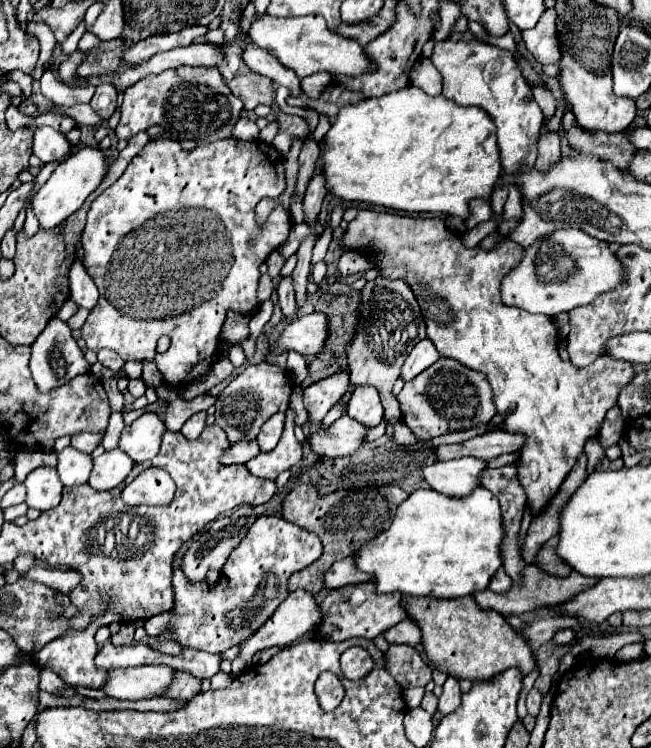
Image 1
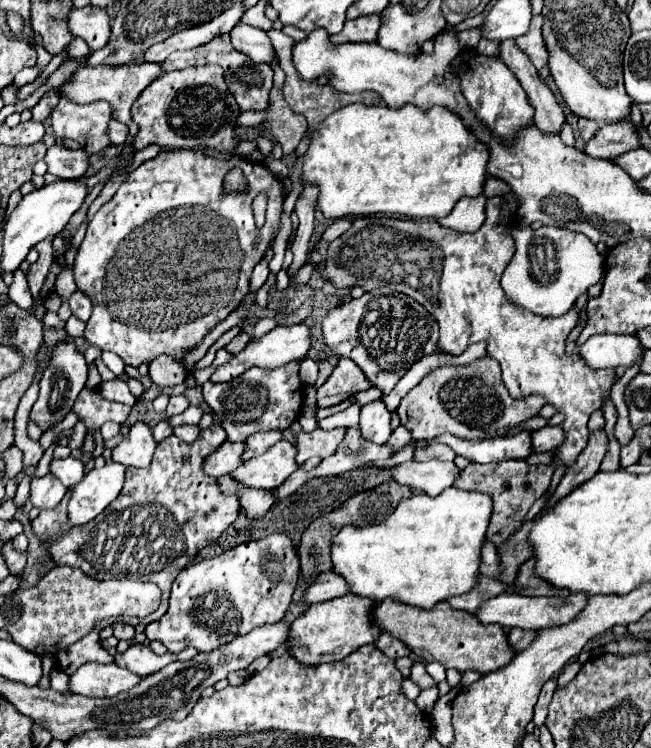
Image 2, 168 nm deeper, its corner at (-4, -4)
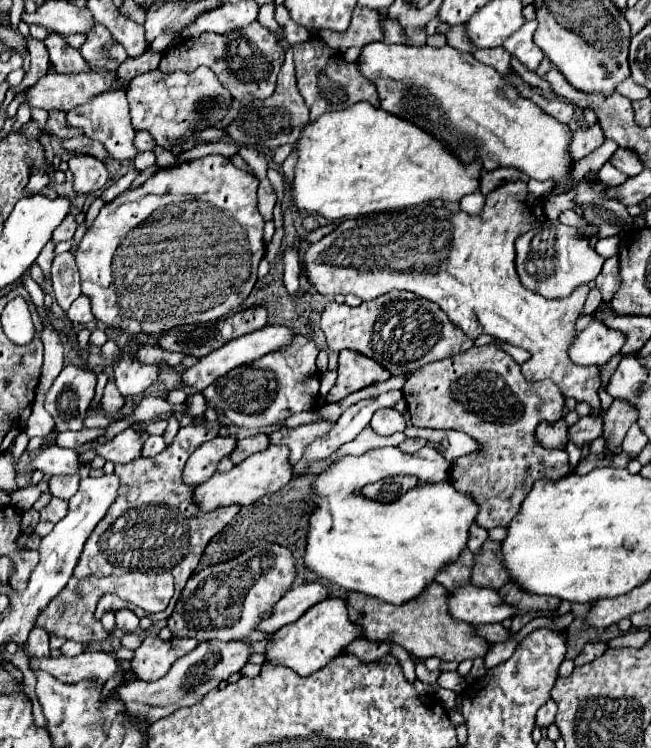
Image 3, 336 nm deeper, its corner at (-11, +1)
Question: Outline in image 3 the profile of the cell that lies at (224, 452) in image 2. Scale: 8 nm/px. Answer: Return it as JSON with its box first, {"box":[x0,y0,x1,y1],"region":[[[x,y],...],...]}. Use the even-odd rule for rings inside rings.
{"box":[183,437,235,487],"region":[[[215,437],[195,449],[195,453],[185,463],[183,483],[195,487],[207,481],[217,471],[217,463],[221,461],[221,457],[229,455],[235,449],[235,443],[235,437]]]}

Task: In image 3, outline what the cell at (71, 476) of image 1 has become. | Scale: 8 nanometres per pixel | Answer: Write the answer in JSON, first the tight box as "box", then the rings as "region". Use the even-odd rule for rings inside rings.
{"box":[31,445,79,477],"region":[[[49,445],[49,447],[41,449],[39,453],[35,453],[35,457],[31,459],[31,467],[35,471],[49,475],[49,477],[77,473],[77,469],[79,469],[77,451],[63,449],[57,445]]]}

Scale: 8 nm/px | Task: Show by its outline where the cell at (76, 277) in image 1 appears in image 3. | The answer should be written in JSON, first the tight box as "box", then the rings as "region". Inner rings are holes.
{"box":[67,295,93,323],"region":[[[85,295],[77,297],[73,301],[73,305],[69,307],[67,317],[73,323],[89,323],[89,321],[93,321],[93,313],[91,313],[91,307],[89,307],[89,299]]]}

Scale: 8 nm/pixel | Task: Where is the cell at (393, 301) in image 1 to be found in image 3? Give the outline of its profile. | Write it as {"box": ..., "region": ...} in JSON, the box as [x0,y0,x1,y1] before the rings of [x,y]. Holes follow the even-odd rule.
{"box":[321,291,469,375],"region":[[[391,291],[359,307],[331,301],[321,313],[321,329],[333,351],[359,351],[387,367],[391,375],[399,375],[399,371],[413,373],[425,363],[451,357],[469,347],[469,337],[449,321],[437,303],[409,291]]]}

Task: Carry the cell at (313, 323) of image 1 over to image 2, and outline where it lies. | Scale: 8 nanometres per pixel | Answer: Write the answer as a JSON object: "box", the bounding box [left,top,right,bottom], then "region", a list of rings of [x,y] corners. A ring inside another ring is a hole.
{"box":[210,324,312,382],"region":[[[294,324],[294,326],[276,326],[274,330],[270,330],[268,334],[264,334],[260,340],[256,342],[250,342],[240,354],[236,354],[230,362],[226,362],[224,366],[218,366],[214,370],[214,374],[210,376],[210,382],[230,382],[234,378],[238,378],[240,374],[244,374],[246,370],[258,366],[258,368],[280,368],[292,360],[304,360],[308,356],[312,348],[312,334],[310,334],[310,328],[306,324]]]}

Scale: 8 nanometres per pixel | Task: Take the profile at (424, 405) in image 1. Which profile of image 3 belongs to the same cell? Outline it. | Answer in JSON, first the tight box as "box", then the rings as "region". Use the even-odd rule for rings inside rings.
{"box":[403,345,569,529],"region":[[[473,345],[443,361],[423,365],[405,381],[403,397],[415,427],[455,429],[479,443],[477,463],[453,463],[449,481],[479,505],[475,521],[483,529],[507,527],[535,481],[569,475],[567,451],[545,449],[535,437],[535,425],[561,419],[565,397],[551,379],[525,379],[513,357],[497,345]]]}

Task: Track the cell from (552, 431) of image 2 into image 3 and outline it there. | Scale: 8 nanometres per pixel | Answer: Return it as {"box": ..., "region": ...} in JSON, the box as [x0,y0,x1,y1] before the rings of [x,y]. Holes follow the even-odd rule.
{"box":[569,417,603,445],"region":[[[581,417],[575,425],[569,427],[569,441],[575,445],[585,445],[601,437],[603,433],[603,417]]]}

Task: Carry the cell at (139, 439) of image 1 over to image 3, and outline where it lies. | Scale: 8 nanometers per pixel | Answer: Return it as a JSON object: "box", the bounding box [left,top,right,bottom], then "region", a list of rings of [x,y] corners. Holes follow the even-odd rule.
{"box":[95,427,143,463],"region":[[[129,427],[123,433],[115,435],[111,441],[97,445],[95,453],[101,455],[105,461],[129,463],[141,457],[141,445],[143,445],[143,439],[137,435],[135,427]]]}

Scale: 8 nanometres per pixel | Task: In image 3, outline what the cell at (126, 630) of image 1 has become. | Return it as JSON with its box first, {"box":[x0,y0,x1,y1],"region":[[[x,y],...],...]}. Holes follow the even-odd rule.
{"box":[115,609,139,633],"region":[[[119,609],[115,611],[115,625],[125,633],[135,633],[139,627],[139,617],[129,609]]]}

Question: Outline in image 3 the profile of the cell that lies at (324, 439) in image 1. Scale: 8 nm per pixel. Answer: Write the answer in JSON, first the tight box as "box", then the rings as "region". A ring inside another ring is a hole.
{"box":[269,421,333,463],"region":[[[315,421],[315,423],[307,423],[307,425],[299,425],[295,429],[287,429],[281,427],[277,431],[273,431],[269,435],[269,445],[287,445],[291,455],[289,461],[297,463],[305,451],[305,447],[309,443],[313,443],[315,439],[323,437],[325,433],[329,433],[333,427],[331,421]]]}

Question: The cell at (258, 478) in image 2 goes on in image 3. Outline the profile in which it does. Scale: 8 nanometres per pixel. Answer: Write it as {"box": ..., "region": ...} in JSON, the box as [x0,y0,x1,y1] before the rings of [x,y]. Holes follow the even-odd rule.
{"box":[193,445,291,511],"region":[[[271,445],[261,453],[255,453],[247,457],[243,463],[235,465],[227,473],[215,473],[209,481],[197,485],[193,489],[193,503],[201,507],[203,511],[215,511],[219,507],[229,507],[229,505],[251,505],[257,499],[261,499],[267,493],[279,491],[283,485],[291,481],[291,465],[287,459],[287,447]]]}

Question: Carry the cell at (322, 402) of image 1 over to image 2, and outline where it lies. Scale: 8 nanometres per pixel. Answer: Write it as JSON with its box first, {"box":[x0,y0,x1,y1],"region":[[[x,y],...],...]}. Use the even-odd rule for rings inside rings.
{"box":[318,358,370,408],"region":[[[340,358],[332,376],[318,388],[318,408],[336,406],[348,400],[350,396],[354,396],[356,392],[362,392],[368,388],[370,384],[364,372],[360,372],[360,368],[352,360]]]}

